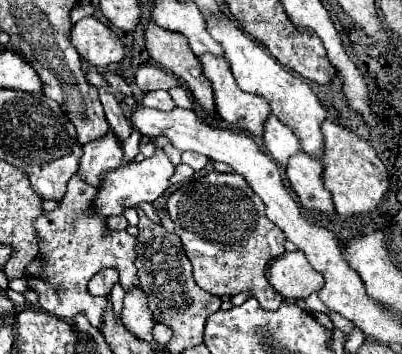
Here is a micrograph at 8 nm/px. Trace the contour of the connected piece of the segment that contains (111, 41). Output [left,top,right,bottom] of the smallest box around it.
[69,16,125,66]

